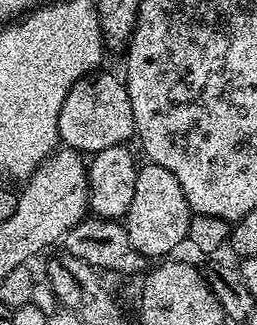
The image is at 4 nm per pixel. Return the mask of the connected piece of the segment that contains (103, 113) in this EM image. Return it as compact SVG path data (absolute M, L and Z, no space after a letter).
M99 71L91 73L75 83L59 113L58 140L70 150L79 153L96 153L103 149L126 144L134 136L134 114L131 113L130 95L122 78Z

